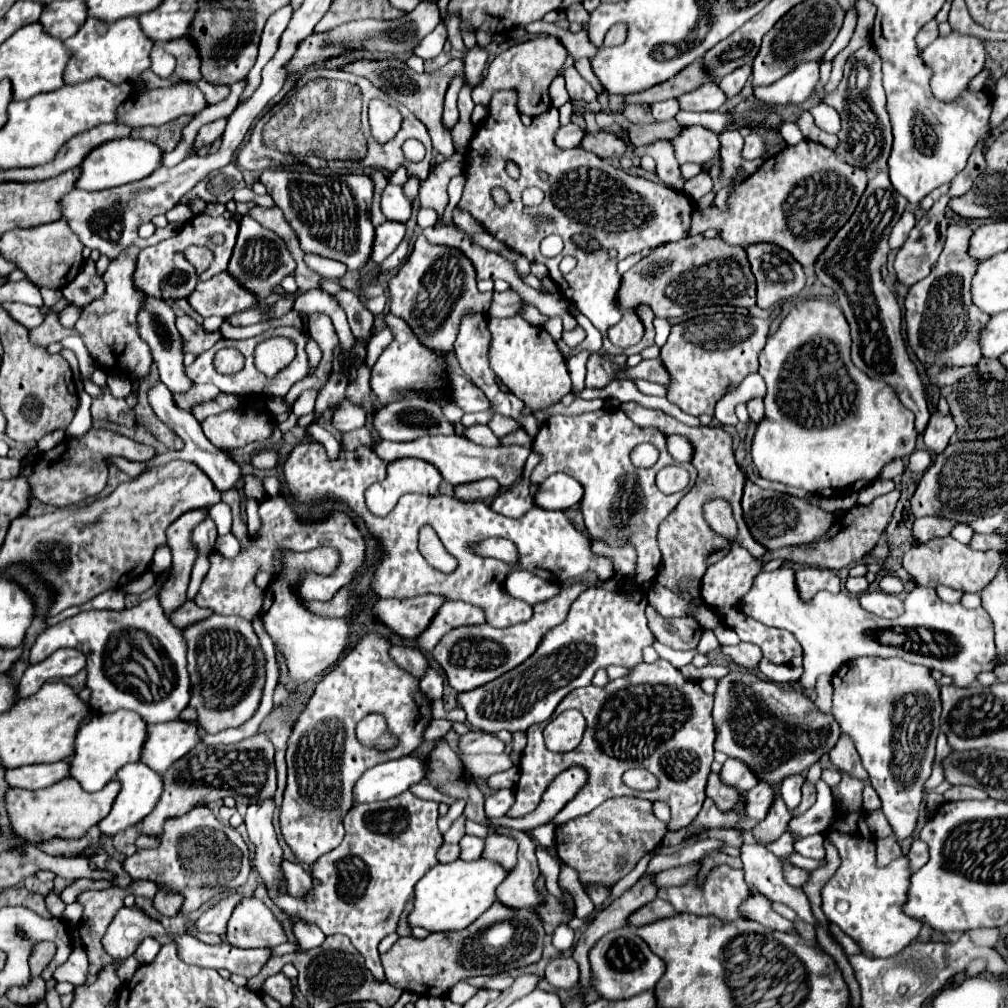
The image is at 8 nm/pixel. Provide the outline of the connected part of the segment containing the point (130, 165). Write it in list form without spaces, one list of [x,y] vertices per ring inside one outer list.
[[[112,139],[106,141],[98,147],[94,147],[82,161],[82,173],[74,183],[74,189],[84,189],[84,191],[102,191],[102,189],[112,189],[130,181],[140,181],[142,177],[148,177],[154,169],[160,167],[160,155],[162,151],[148,141],[142,139]]]

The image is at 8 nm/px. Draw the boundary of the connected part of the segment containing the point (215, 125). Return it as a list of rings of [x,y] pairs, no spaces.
[[[222,117],[222,119],[216,119],[216,121],[212,121],[212,123],[206,123],[200,131],[198,131],[198,137],[196,137],[196,149],[198,147],[202,147],[202,145],[212,145],[218,137],[222,137],[222,129],[226,127],[226,117]]]

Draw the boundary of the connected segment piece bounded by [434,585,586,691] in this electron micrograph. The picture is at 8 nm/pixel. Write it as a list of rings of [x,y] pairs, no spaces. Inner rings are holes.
[[[584,585],[560,587],[558,597],[552,597],[550,601],[546,601],[542,605],[534,605],[534,615],[526,623],[518,623],[518,625],[512,625],[506,629],[494,629],[486,623],[458,627],[458,629],[446,633],[446,637],[442,637],[442,641],[434,647],[434,659],[444,669],[448,683],[456,691],[476,689],[476,685],[482,685],[486,681],[492,681],[494,677],[500,677],[502,673],[506,673],[508,669],[520,665],[526,657],[530,657],[530,653],[534,653],[534,649],[538,647],[538,641],[542,639],[542,635],[566,619],[572,601],[584,589],[586,589]]]

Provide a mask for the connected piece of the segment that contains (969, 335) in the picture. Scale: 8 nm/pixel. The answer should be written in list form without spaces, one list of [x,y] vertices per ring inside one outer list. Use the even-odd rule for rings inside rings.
[[[950,225],[946,233],[944,251],[934,263],[930,275],[912,285],[906,295],[904,319],[906,319],[908,345],[912,347],[924,369],[932,365],[938,367],[976,365],[982,357],[978,349],[978,333],[982,325],[986,325],[988,317],[980,313],[980,309],[976,309],[970,297],[970,281],[978,265],[978,261],[966,255],[970,235],[972,235],[970,227]]]

